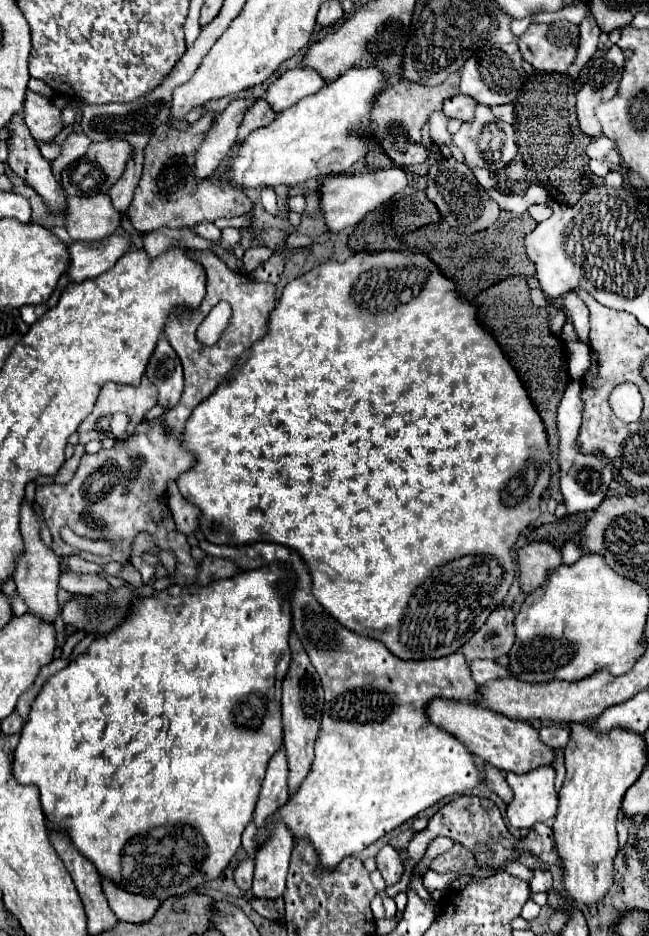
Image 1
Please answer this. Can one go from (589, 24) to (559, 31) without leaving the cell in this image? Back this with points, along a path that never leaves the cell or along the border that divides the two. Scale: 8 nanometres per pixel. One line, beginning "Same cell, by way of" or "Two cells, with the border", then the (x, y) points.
Two cells, with the border (567, 73), (569, 67), (572, 66), (573, 61), (576, 61), (577, 58), (580, 43), (579, 26)

